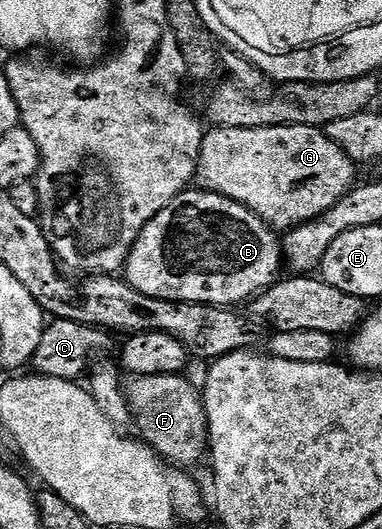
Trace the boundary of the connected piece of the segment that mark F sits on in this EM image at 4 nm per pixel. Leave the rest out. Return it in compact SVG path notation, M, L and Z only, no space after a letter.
M183 374L158 377L138 375L129 378L126 394L134 427L140 430L139 438L161 459L181 469L192 469L203 455L205 458L209 450L208 418L204 412L201 394Z

